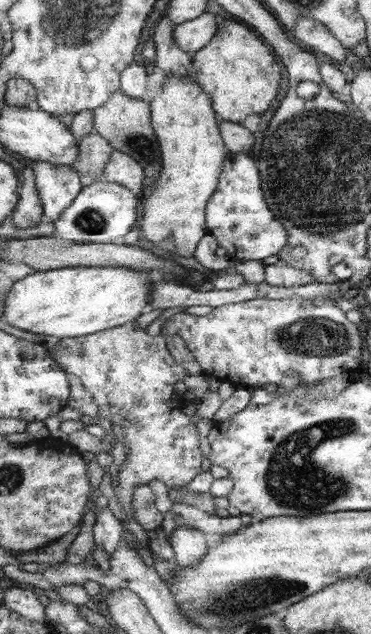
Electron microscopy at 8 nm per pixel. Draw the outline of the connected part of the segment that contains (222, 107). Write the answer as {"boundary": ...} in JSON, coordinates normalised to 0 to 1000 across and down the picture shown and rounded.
{"boundary":[[[598,30],[582,58],[550,77],[526,82],[526,125],[571,153],[580,174],[601,188],[590,192],[615,235],[631,241],[674,241],[685,232],[685,210],[652,191],[679,180],[701,181],[749,156],[760,121],[760,95],[730,71],[717,71],[663,38]]]}

